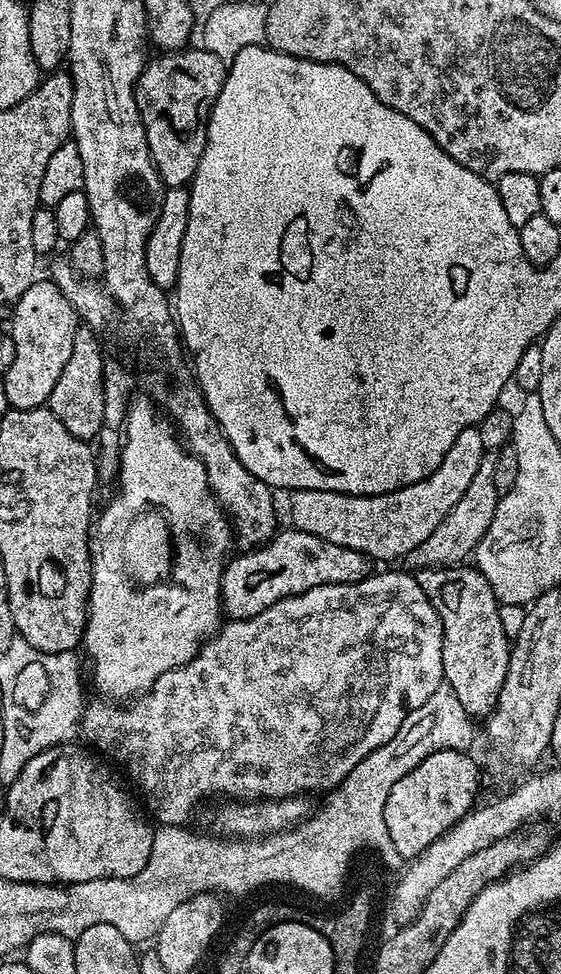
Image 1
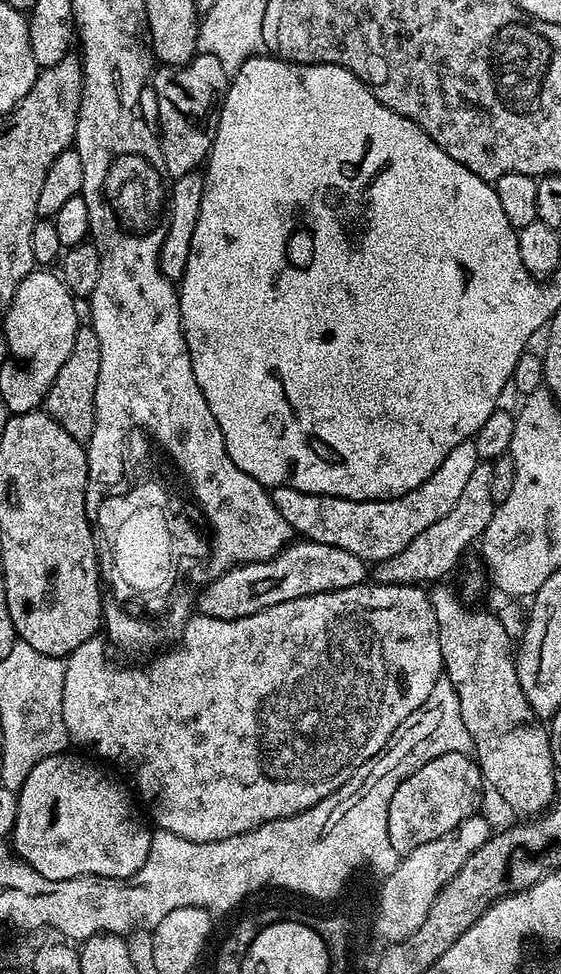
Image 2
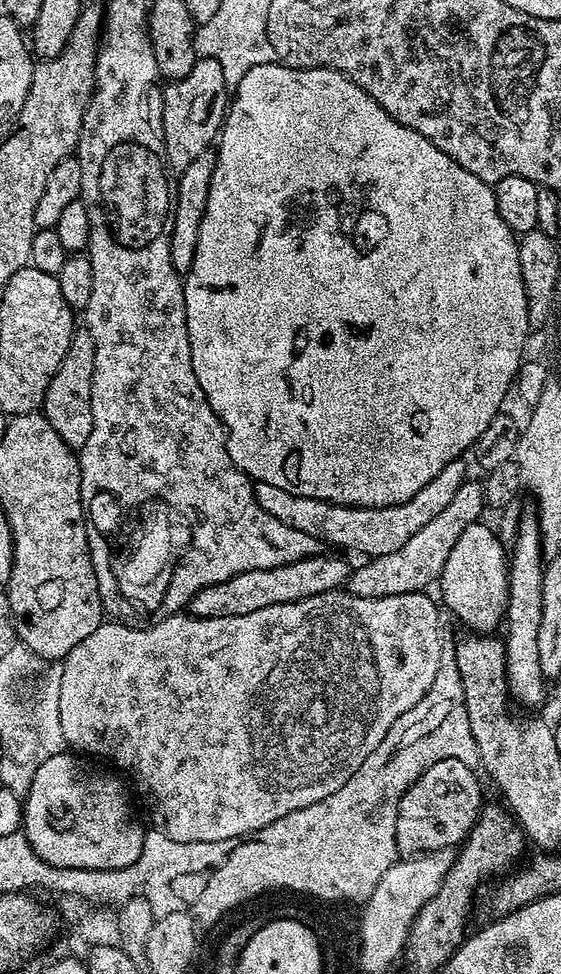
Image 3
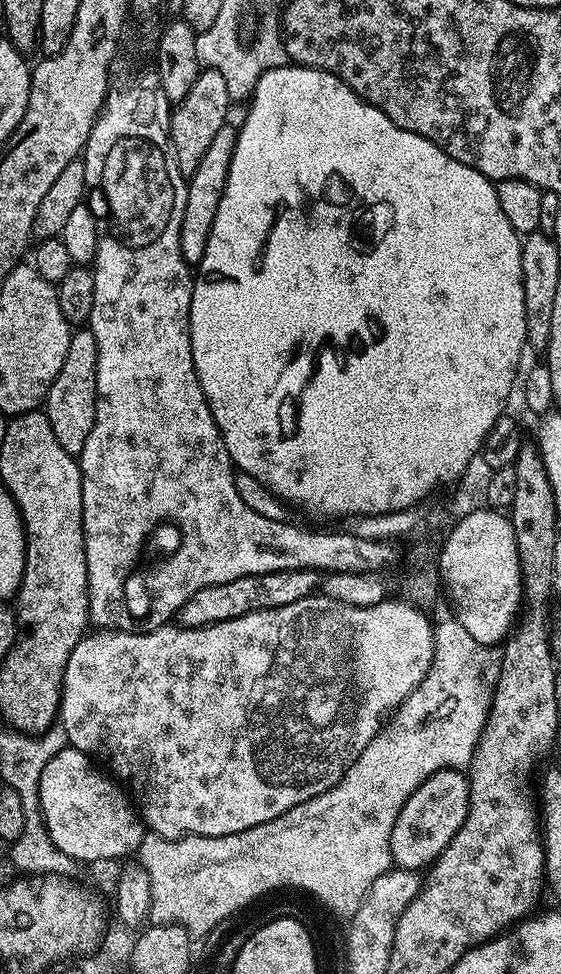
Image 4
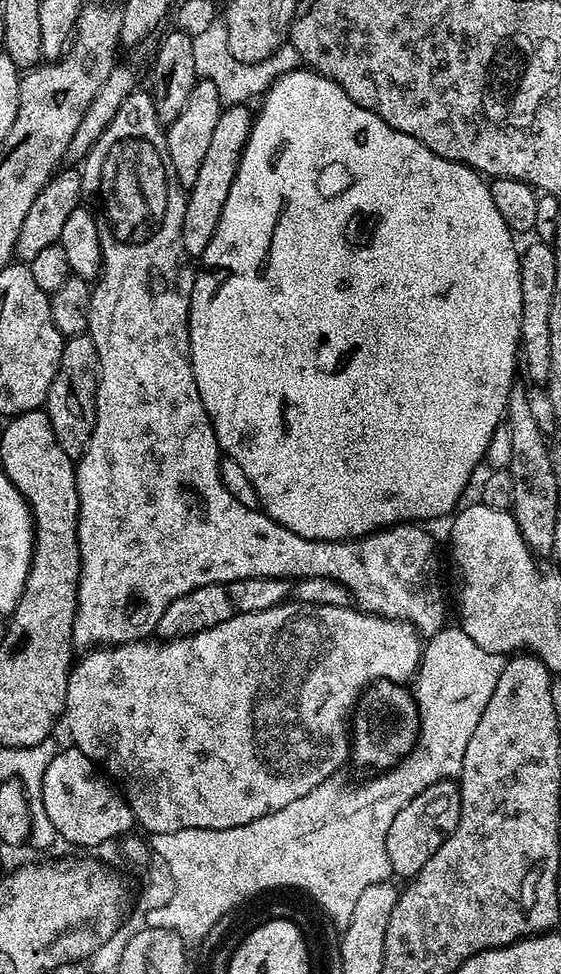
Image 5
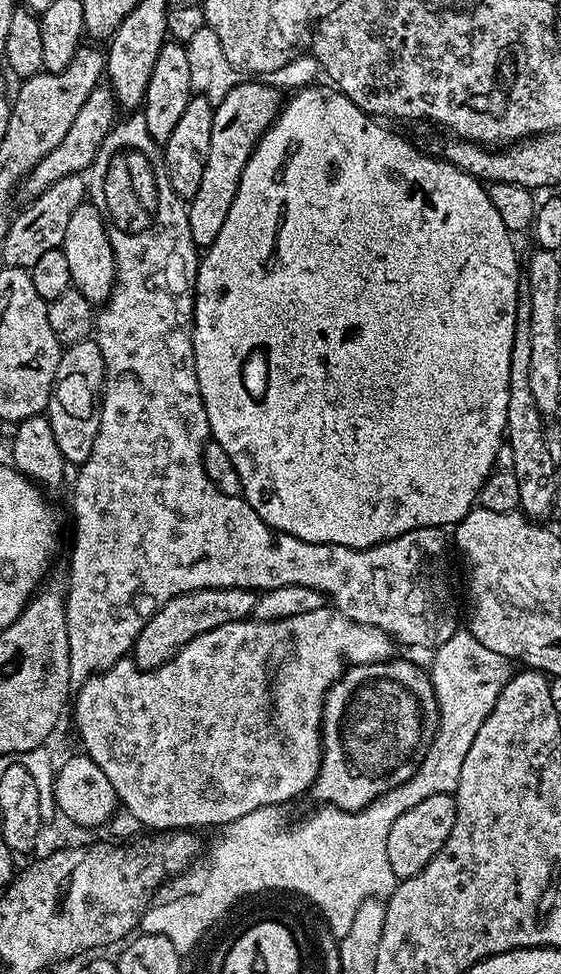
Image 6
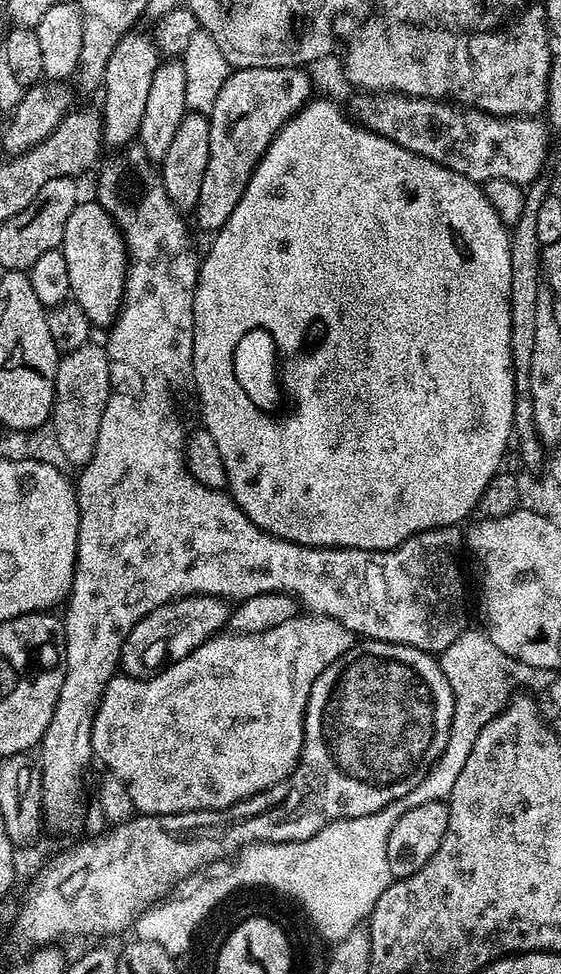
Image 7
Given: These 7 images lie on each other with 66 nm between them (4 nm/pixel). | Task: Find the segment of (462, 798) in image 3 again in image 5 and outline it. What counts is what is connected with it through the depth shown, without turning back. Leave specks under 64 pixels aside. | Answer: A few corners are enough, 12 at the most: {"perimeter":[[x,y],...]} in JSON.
{"perimeter":[[455,779],[426,786],[386,833],[392,876],[411,878],[460,817]]}

